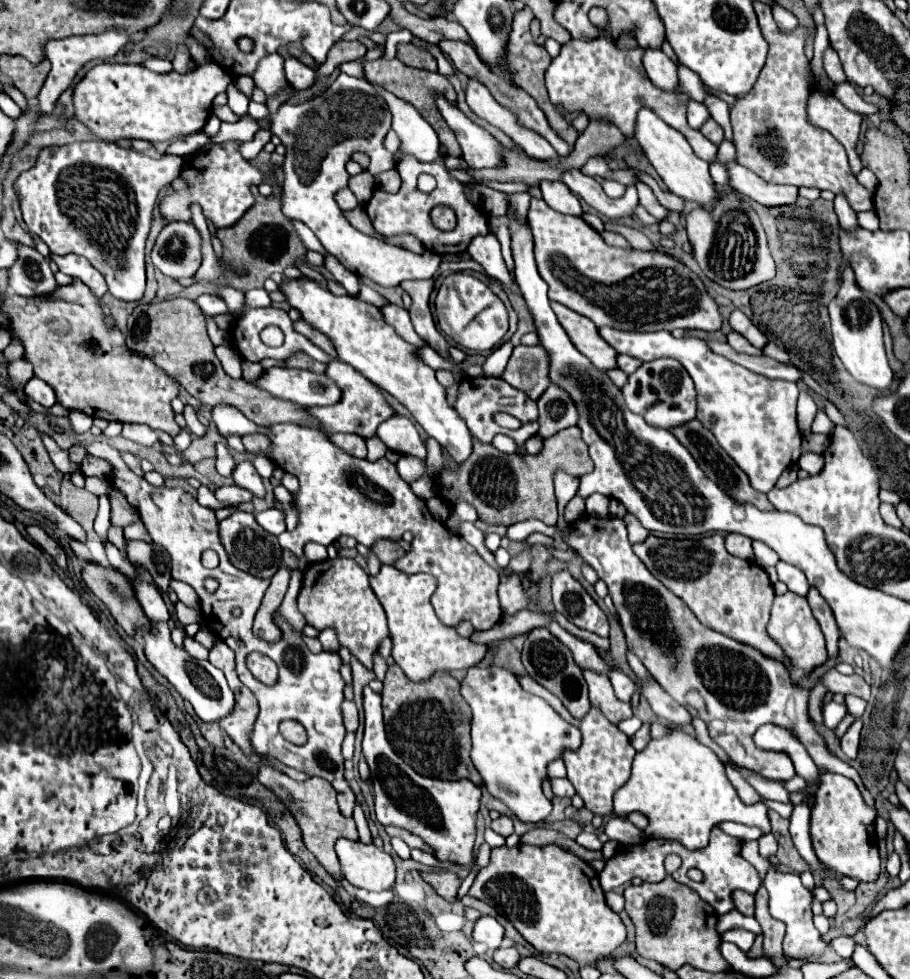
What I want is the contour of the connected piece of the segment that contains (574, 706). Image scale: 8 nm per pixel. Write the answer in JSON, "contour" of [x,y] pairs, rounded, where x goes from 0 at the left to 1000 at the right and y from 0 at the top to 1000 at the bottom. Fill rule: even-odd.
{"contour":[[[589,640],[580,647],[576,655],[576,663],[574,663],[574,679],[587,696],[591,696],[596,702],[600,702],[604,708],[609,708],[620,718],[620,722],[629,728],[629,732],[640,734],[646,728],[648,716],[646,716],[646,704],[644,704],[642,689],[637,681],[633,681],[629,667],[600,640]]]}

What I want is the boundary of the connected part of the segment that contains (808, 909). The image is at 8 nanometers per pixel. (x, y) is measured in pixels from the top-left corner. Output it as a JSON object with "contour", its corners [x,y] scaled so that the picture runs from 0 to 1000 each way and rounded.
{"contour":[[[846,886],[844,894],[840,898],[840,906],[846,912],[846,935],[864,945],[862,975],[866,980],[879,980],[879,982],[899,980],[905,973],[905,969],[910,967],[910,963],[903,959],[903,955],[899,953],[899,949],[892,943],[892,918],[895,916],[881,904],[879,894],[877,892],[857,892],[851,886]]]}

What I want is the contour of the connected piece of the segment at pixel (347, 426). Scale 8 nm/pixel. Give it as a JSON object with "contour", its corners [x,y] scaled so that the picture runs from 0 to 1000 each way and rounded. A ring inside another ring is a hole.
{"contour":[[[367,367],[360,375],[358,375],[358,385],[365,387],[371,397],[376,399],[376,406],[371,412],[360,414],[360,416],[336,416],[336,422],[341,424],[345,432],[334,432],[334,436],[345,438],[354,444],[365,444],[365,442],[391,442],[400,448],[409,446],[413,442],[413,436],[426,428],[429,424],[433,424],[433,418],[424,412],[424,408],[420,406],[420,401],[415,399],[413,393],[409,393],[400,383],[396,383],[389,375],[382,375],[382,371],[376,371],[371,367]]]}

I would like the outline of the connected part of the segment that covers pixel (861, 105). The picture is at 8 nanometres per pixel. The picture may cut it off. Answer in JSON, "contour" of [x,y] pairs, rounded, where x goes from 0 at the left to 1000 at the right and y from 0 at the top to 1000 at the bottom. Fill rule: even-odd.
{"contour":[[[925,83],[925,85],[916,87],[916,99],[923,101],[927,105],[927,109],[932,109],[941,115],[949,115],[949,117],[960,117],[963,115],[963,109],[947,103],[947,99],[938,95],[938,89],[932,83]]]}

